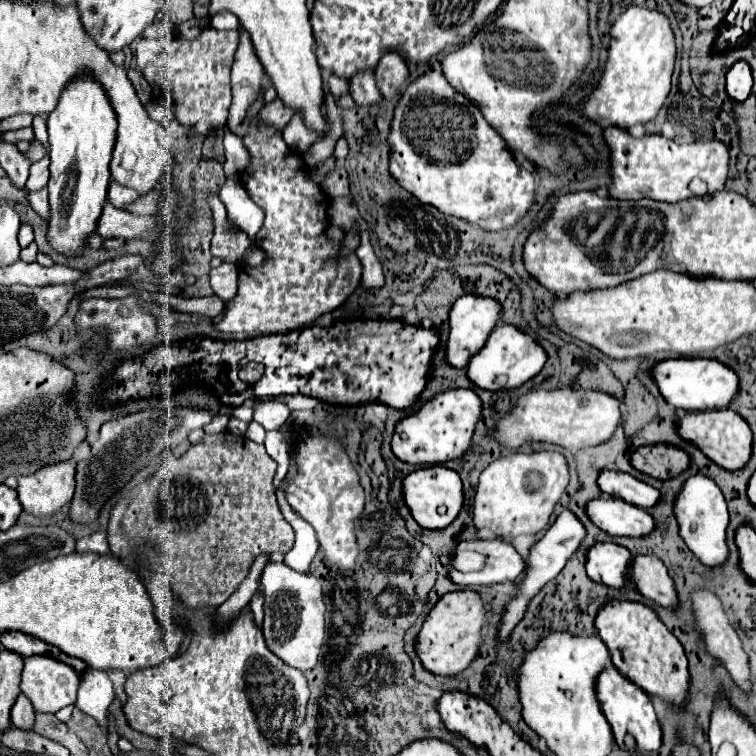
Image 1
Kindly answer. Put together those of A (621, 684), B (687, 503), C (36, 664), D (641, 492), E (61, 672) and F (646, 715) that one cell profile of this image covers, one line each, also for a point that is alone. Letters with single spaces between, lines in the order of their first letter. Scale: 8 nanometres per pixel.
A F
B
C E
D

